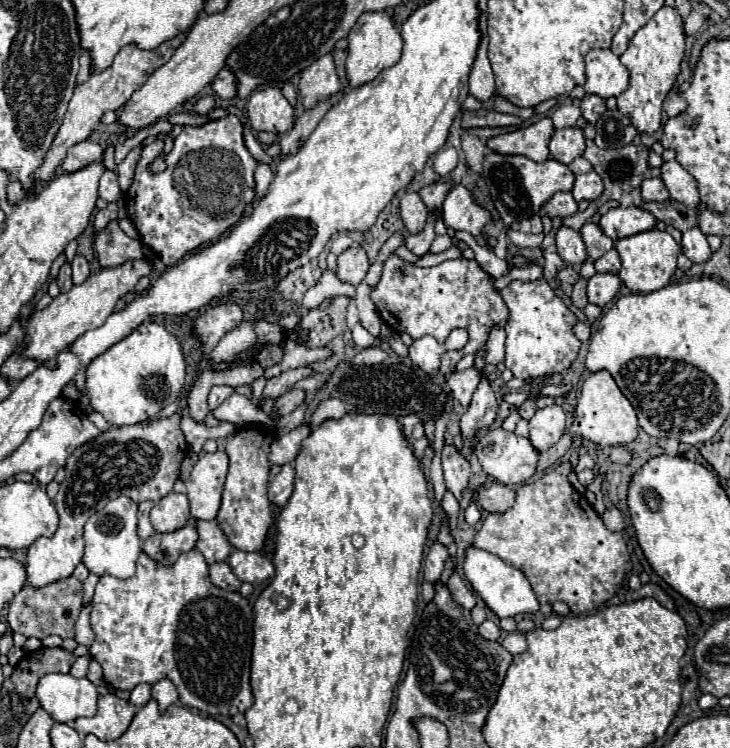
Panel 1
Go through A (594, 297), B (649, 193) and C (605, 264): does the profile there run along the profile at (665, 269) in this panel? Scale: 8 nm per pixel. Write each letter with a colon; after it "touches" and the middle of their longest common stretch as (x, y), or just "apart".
A: touches (621, 280)
B: apart
C: touches (619, 258)

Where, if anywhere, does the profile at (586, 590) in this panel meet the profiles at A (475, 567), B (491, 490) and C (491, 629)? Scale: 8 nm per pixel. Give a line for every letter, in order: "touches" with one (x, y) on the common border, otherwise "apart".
A: touches (512, 565)
B: touches (508, 508)
C: apart

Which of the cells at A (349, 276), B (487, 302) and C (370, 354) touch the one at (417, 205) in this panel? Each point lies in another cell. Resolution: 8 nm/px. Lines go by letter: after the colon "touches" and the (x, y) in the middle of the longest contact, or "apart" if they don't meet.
A: apart
B: apart
C: apart

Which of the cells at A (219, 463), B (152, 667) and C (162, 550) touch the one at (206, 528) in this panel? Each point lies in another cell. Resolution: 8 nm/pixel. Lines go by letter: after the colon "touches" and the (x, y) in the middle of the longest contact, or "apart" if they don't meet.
A: touches (204, 519)
B: touches (202, 555)
C: touches (196, 533)

